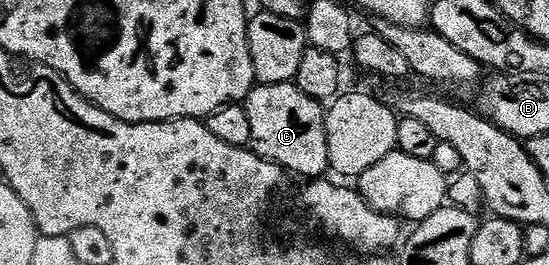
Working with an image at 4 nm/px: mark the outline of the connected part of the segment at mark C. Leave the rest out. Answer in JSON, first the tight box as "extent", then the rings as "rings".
{"extent":[243,82,330,180],"rings":[[[293,82],[271,84],[270,86],[257,84],[244,98],[243,105],[247,112],[247,120],[251,120],[249,146],[254,154],[258,154],[260,158],[265,158],[269,162],[274,162],[290,175],[306,174],[306,179],[309,180],[320,179],[324,175],[321,173],[330,169],[329,153],[327,152],[327,128],[325,127],[327,110],[318,99],[304,94]]]}

